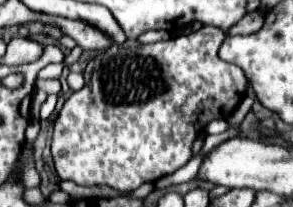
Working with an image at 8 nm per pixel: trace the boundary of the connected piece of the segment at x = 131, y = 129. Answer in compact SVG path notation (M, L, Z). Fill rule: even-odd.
M203 25L199 31L153 45L125 41L91 59L85 69L85 87L69 95L53 125L51 156L59 179L133 191L145 181L155 181L183 167L191 159L191 145L201 129L211 119L231 115L247 91L241 67L221 61L217 55L223 39L225 33L219 27Z

